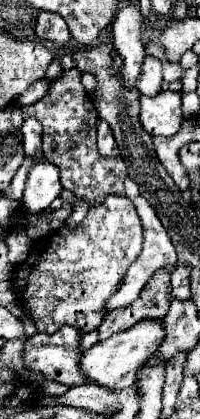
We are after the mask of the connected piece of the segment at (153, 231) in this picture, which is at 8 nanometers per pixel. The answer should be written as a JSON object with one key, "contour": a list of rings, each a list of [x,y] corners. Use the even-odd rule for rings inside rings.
{"contour":[[[138,196],[138,198],[134,200],[134,206],[136,206],[138,216],[140,216],[142,226],[144,226],[144,246],[142,246],[142,252],[140,252],[138,260],[128,268],[128,272],[126,272],[126,280],[122,282],[122,286],[118,288],[118,292],[112,294],[112,296],[106,300],[106,310],[114,310],[114,308],[122,308],[122,306],[130,306],[130,304],[138,298],[138,294],[140,294],[140,290],[144,288],[144,284],[148,282],[148,278],[152,278],[152,274],[154,274],[158,268],[168,266],[168,264],[176,264],[176,262],[178,262],[178,260],[176,260],[174,246],[170,244],[170,238],[168,238],[168,234],[166,234],[166,230],[164,230],[162,222],[160,222],[156,210],[154,210],[150,204],[146,204],[146,200],[144,200],[142,196]]]}

